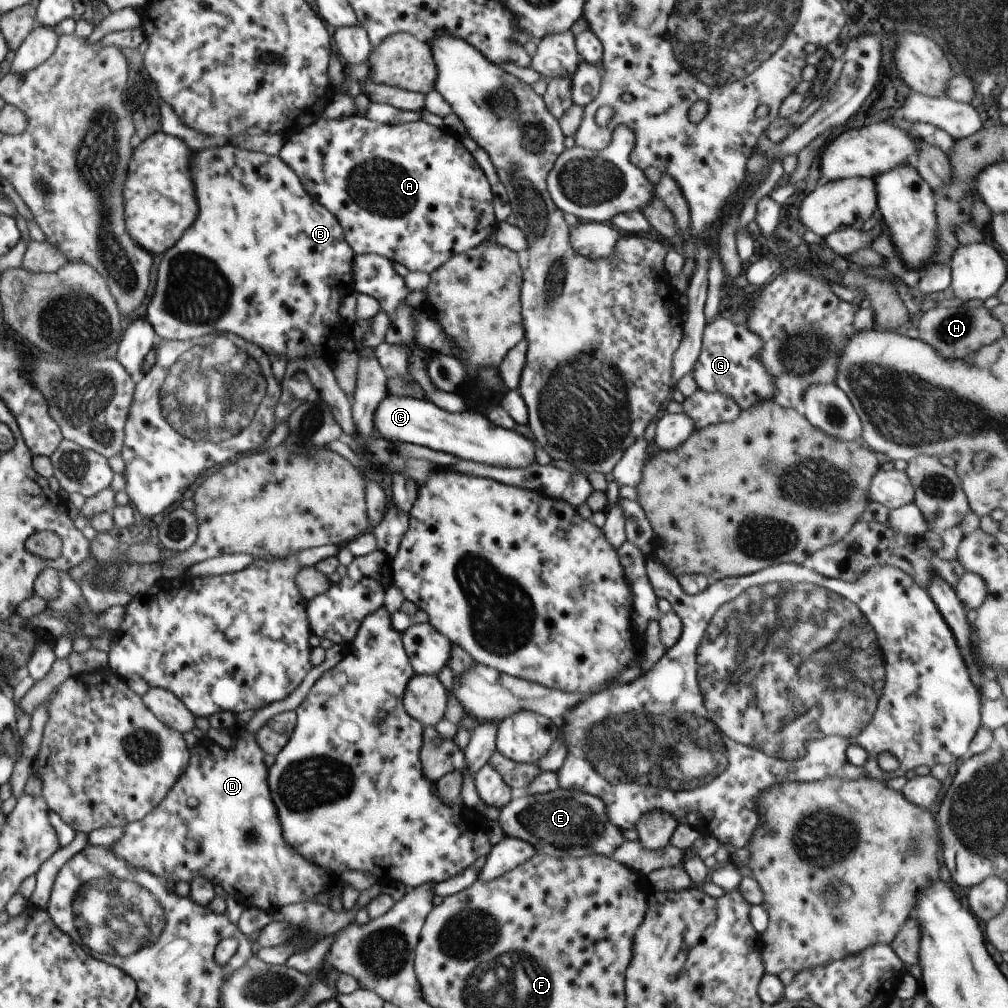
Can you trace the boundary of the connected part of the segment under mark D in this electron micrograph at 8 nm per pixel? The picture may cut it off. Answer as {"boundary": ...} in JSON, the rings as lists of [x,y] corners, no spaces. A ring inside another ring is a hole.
{"boundary":[[[244,730],[244,734],[238,736],[238,738],[234,740],[235,743],[230,748],[225,749],[212,741],[210,737],[203,736],[190,748],[188,766],[186,766],[184,772],[182,772],[178,780],[174,783],[174,786],[168,791],[166,798],[164,798],[154,810],[151,810],[146,817],[142,818],[142,820],[127,824],[123,828],[122,837],[116,841],[113,846],[110,846],[110,850],[114,850],[120,859],[127,860],[128,863],[134,864],[134,866],[144,871],[151,872],[158,878],[163,878],[165,882],[167,882],[166,880],[174,880],[176,883],[188,882],[190,884],[196,877],[202,877],[208,879],[213,886],[222,886],[226,896],[234,897],[245,908],[256,907],[264,912],[271,912],[271,914],[274,914],[277,909],[281,909],[283,906],[312,900],[319,892],[326,891],[334,876],[327,870],[316,866],[315,863],[311,863],[302,856],[298,850],[290,846],[289,843],[283,839],[278,811],[271,797],[268,782],[269,769],[266,768],[263,761],[265,752],[260,748],[256,738],[256,733]]]}

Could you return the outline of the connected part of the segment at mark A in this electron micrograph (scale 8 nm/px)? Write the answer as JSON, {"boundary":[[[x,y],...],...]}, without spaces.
{"boundary":[[[358,115],[333,121],[320,118],[313,125],[307,126],[290,136],[280,149],[279,157],[298,175],[300,182],[304,185],[304,190],[307,190],[307,193],[313,199],[316,199],[316,202],[325,206],[339,220],[346,242],[352,247],[356,255],[376,253],[389,258],[392,262],[404,264],[410,271],[424,271],[430,275],[449,258],[473,249],[484,242],[494,232],[498,224],[493,209],[494,195],[491,184],[474,157],[466,150],[459,137],[454,133],[422,120],[392,126],[383,125],[371,121],[368,117],[359,117]]]}

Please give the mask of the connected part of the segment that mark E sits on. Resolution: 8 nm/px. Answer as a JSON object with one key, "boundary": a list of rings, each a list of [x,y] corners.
{"boundary":[[[560,788],[541,795],[516,794],[508,804],[500,808],[499,823],[506,836],[529,842],[536,852],[544,851],[554,858],[580,858],[590,856],[590,854],[611,857],[614,850],[626,841],[622,837],[623,831],[614,826],[614,823],[607,817],[606,804],[598,797]]]}

